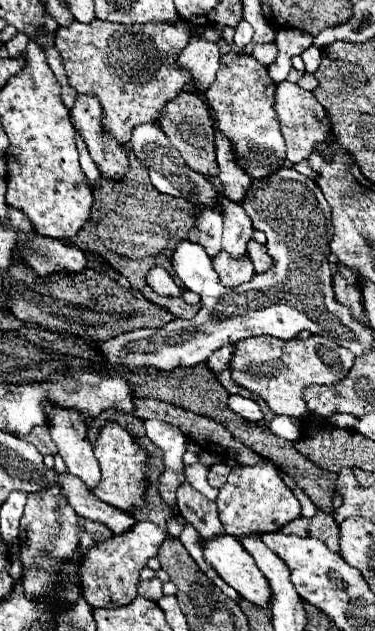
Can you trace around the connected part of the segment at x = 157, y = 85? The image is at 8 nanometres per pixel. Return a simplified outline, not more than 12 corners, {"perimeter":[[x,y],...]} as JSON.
{"perimeter":[[72,20],[56,50],[108,136],[188,90],[188,22]]}

